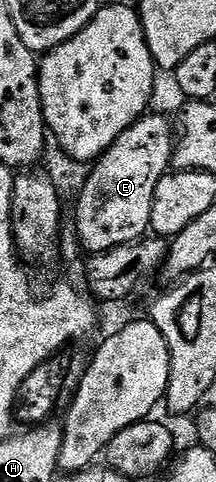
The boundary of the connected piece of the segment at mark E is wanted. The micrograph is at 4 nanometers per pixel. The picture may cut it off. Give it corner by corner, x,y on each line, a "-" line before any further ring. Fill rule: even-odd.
154,111
121,131
102,157
90,166
91,174
75,205
75,233
88,254
104,253
148,236
157,183
172,168
177,137
173,125

